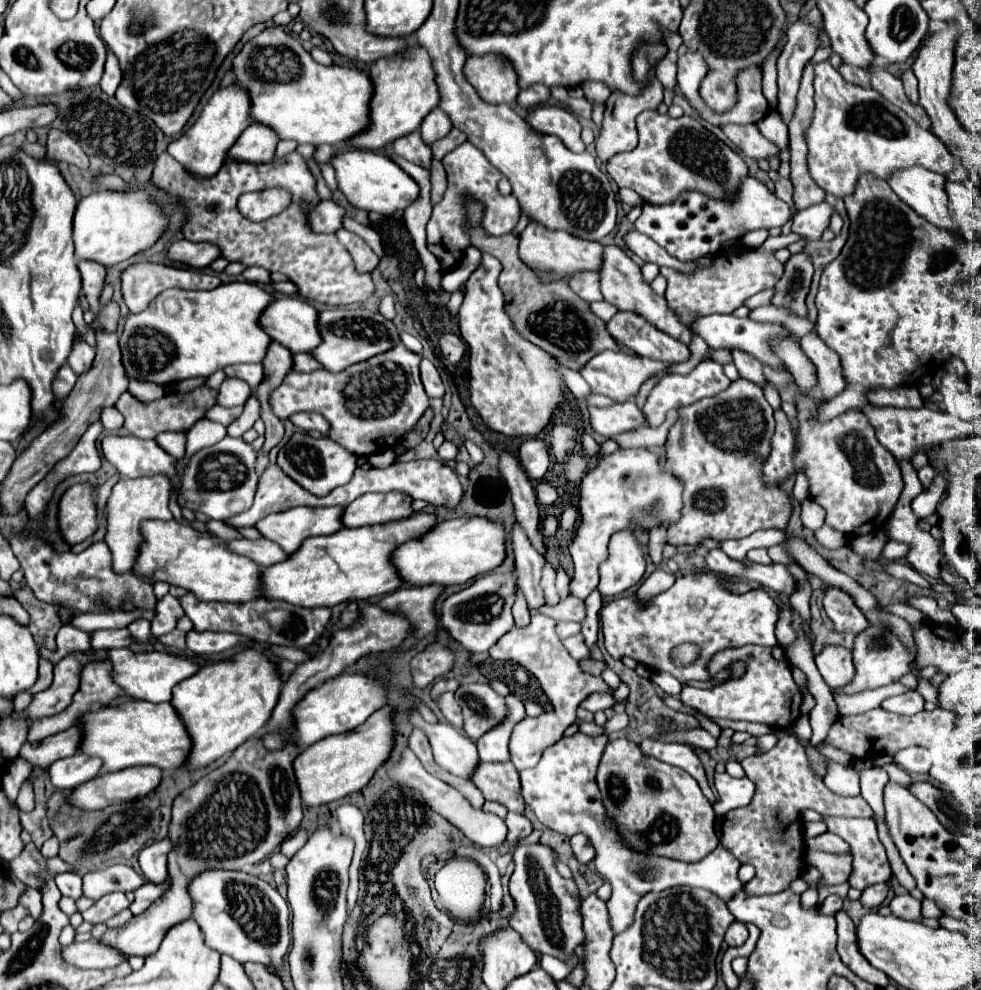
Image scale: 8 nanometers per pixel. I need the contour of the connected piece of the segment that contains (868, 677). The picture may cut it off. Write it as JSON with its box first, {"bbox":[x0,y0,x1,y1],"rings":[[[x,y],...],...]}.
{"bbox":[835,626,911,694],"rings":[[[869,626],[865,628],[857,638],[855,638],[855,648],[853,648],[853,664],[855,664],[855,678],[849,686],[839,688],[835,692],[845,692],[845,694],[855,694],[859,690],[865,688],[877,688],[877,686],[885,686],[891,684],[895,680],[899,680],[903,674],[911,674],[911,652],[907,652],[907,648],[903,648],[903,644],[899,644],[899,640],[895,640],[895,636],[891,636],[889,632],[885,632],[885,628],[875,628]]]}

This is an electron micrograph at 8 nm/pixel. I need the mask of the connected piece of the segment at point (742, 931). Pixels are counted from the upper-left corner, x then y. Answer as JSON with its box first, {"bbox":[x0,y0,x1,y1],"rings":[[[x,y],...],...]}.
{"bbox":[725,922,747,946],"rings":[[[733,922],[725,934],[727,946],[741,946],[747,940],[747,928],[743,922]]]}

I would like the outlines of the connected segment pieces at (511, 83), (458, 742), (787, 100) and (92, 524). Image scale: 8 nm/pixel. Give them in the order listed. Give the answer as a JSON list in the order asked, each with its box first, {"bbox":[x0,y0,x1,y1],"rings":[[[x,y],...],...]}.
[{"bbox":[465,56,519,104],"rings":[[[469,56],[465,76],[489,104],[511,104],[517,100],[519,86],[515,68],[511,68],[511,62],[505,56]]]},{"bbox":[411,712,479,780],"rings":[[[411,712],[411,722],[413,726],[427,732],[435,752],[435,762],[441,768],[449,770],[455,776],[471,780],[471,774],[479,764],[477,746],[473,740],[469,740],[463,732],[459,732],[451,724],[443,724],[443,722],[427,724],[419,712]]]},{"bbox":[777,20,819,122],"rings":[[[797,20],[789,26],[787,36],[789,40],[777,60],[777,70],[779,70],[777,112],[783,116],[785,122],[791,120],[803,68],[819,48],[819,28]]]},{"bbox":[59,482,97,546],"rings":[[[89,482],[75,484],[63,494],[59,502],[59,526],[71,546],[97,532],[95,488]]]}]

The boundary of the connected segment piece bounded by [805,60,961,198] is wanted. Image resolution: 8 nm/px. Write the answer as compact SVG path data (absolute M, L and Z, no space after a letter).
M815 64L815 112L805 132L807 166L811 178L837 198L851 196L859 176L873 174L889 180L897 170L923 166L931 172L947 176L961 168L961 162L945 148L945 144L915 124L899 106L885 100L877 90L849 84L829 64Z

